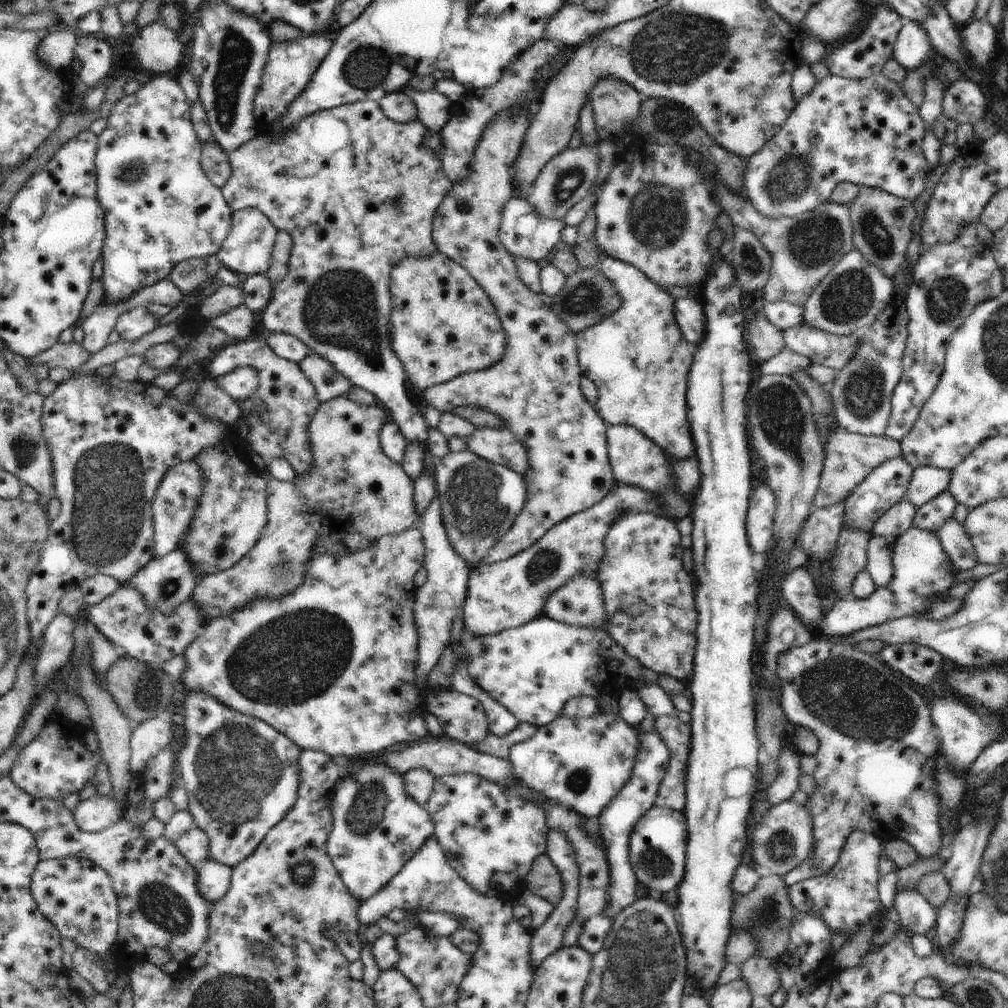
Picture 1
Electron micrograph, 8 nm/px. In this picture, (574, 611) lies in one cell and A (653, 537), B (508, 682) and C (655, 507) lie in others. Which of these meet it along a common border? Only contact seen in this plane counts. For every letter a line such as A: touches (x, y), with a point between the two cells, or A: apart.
A: touches (603, 598)
B: touches (571, 624)
C: touches (565, 583)

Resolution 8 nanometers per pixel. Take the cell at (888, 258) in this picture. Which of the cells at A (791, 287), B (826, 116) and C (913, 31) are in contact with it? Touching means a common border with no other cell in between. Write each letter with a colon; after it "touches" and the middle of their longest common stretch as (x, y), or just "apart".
A: touches (851, 223)
B: touches (888, 192)
C: apart

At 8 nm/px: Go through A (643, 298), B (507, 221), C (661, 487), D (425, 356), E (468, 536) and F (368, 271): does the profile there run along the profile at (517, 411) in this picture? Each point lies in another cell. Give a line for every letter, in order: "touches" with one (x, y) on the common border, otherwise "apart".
A: touches (577, 354)
B: touches (499, 227)
C: touches (608, 456)
D: touches (495, 313)
E: touches (514, 518)
F: touches (433, 217)

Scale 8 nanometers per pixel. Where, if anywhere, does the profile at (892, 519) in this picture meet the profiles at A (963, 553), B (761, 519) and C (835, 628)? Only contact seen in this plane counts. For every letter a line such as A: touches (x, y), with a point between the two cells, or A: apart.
A: apart
B: apart
C: touches (901, 533)

